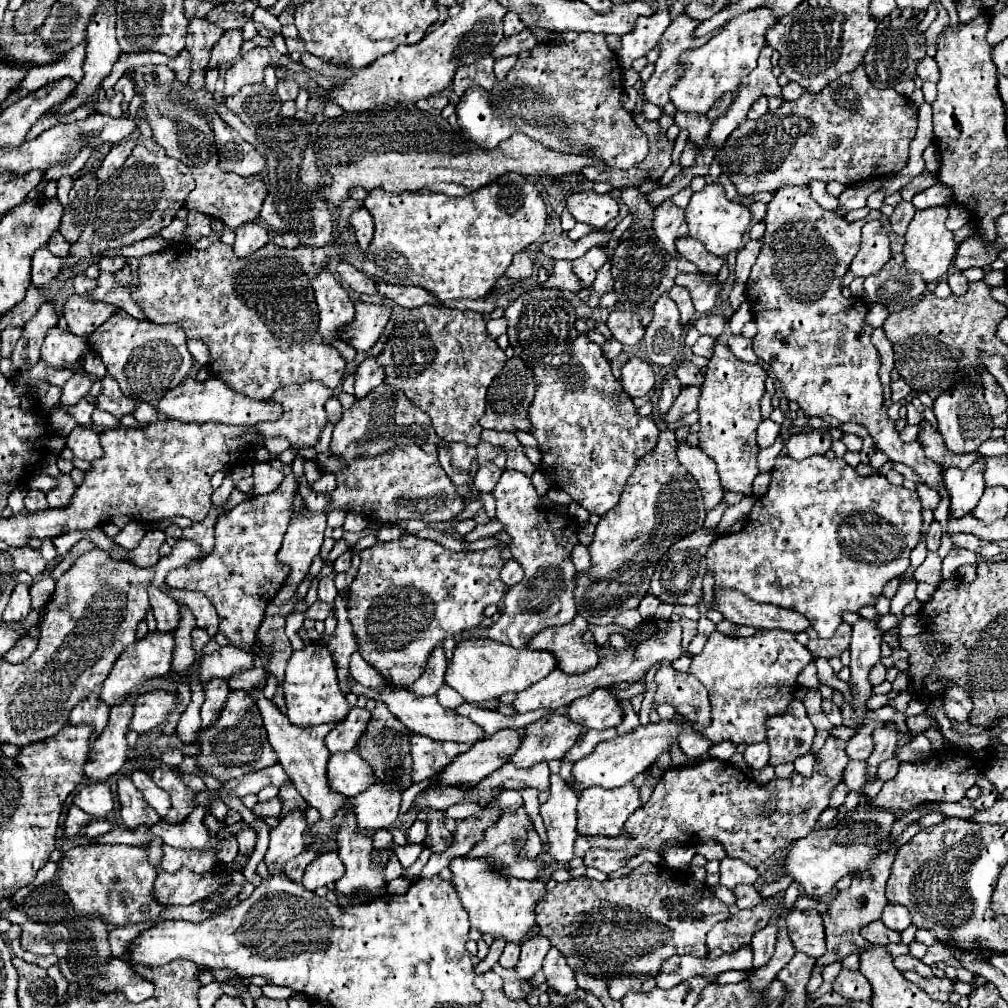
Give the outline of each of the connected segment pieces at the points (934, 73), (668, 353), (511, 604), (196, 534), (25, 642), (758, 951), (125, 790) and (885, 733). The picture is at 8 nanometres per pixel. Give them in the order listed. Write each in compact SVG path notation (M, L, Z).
M931 57L921 59L919 65L917 65L917 75L919 75L923 81L939 83L939 67L937 67L935 59L931 59Z
M661 295L653 305L653 311L655 317L647 325L647 333L643 337L649 361L659 367L667 367L675 359L685 361L689 349L683 345L683 325L679 323L677 305L669 295Z
M505 471L501 475L501 479L497 483L495 503L497 503L497 521L503 523L505 531L509 533L511 555L513 555L513 559L517 559L521 563L521 567L525 571L525 577L523 577L521 583L507 589L505 611L501 613L501 617L491 627L487 627L487 637L493 639L493 641L499 641L499 643L505 643L509 647L523 649L523 647L527 647L529 639L533 635L537 635L541 629L571 623L573 617L577 615L577 607L575 607L575 599L573 599L573 591L575 591L575 585L577 585L577 569L571 561L571 551L579 543L577 523L567 513L561 513L561 511L555 511L555 509L539 509L537 507L539 495L537 495L535 487L531 485L531 479L521 475L519 471Z
M215 507L209 511L209 515L205 517L205 521L201 523L195 523L193 527L187 527L183 529L183 537L181 539L187 539L187 541L195 541L201 551L203 551L203 557L207 557L209 551L213 551L213 527L215 527L215 521L217 521L217 515L219 511L215 511Z
M29 635L21 637L15 645L13 645L13 651L7 651L3 657L9 661L9 663L23 663L25 659L29 659L33 655L33 651L37 649L37 641Z
M769 923L765 929L757 931L757 935L753 935L751 939L751 947L753 947L753 969L759 969L763 965L767 965L767 961L771 959L773 951L775 951L775 941L777 941L777 927L773 923Z
M121 775L117 779L117 795L121 803L121 821L127 827L137 825L153 825L159 821L159 815L153 807L143 799L139 789L133 785L133 781L127 775Z
M877 729L877 731L873 731L873 741L875 741L875 749L867 759L867 783L877 779L879 763L893 757L895 745L897 745L895 729Z

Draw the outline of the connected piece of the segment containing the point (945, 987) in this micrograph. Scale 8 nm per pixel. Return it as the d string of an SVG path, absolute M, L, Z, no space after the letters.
M903 971L903 977L911 983L915 983L917 987L921 987L933 1001L941 1001L945 1003L949 993L953 991L953 981L951 979L939 979L939 977L921 977L913 971Z

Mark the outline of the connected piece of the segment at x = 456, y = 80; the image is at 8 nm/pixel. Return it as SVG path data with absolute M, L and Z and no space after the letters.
M485 55L477 63L457 69L457 73L453 77L453 91L461 97L465 93L465 89L469 89L473 85L479 85L489 91L489 89L493 89L495 83L497 83L497 77L493 73L493 59L489 55Z

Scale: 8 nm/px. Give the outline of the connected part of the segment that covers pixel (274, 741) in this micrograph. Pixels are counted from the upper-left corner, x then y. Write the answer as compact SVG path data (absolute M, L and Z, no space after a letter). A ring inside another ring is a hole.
M253 689L253 691L249 691L249 695L253 695L253 699L261 711L263 725L269 735L269 743L277 751L279 763L285 767L295 789L311 807L315 807L321 813L323 821L333 823L337 811L341 811L343 801L345 801L345 795L337 795L337 791L333 791L327 783L327 761L329 761L331 753L325 747L325 735L333 729L333 723L317 725L317 727L297 727L297 725L289 723L287 715L283 715L277 709L277 705L263 695L263 689Z

